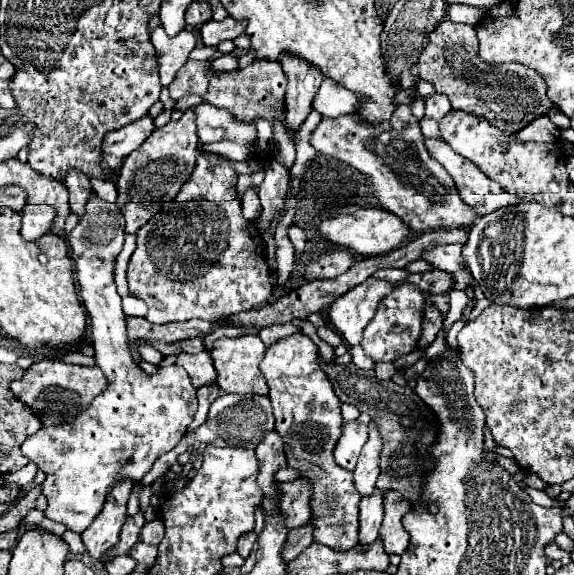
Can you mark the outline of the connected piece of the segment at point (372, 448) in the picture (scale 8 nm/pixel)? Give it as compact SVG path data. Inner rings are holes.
M375 421L369 423L369 441L365 443L361 457L357 461L357 467L353 471L355 475L355 487L361 495L373 493L375 481L379 477L379 453L383 451L383 439L379 437L379 429L375 429Z

